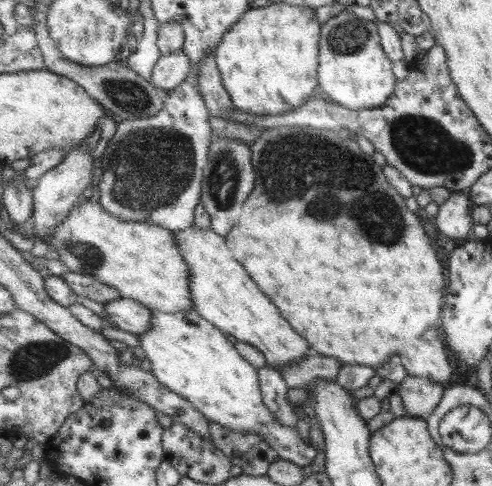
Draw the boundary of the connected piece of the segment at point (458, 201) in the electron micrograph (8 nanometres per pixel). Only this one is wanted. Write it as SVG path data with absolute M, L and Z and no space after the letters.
M453 192L439 205L435 226L455 243L473 238L475 205L468 192Z

